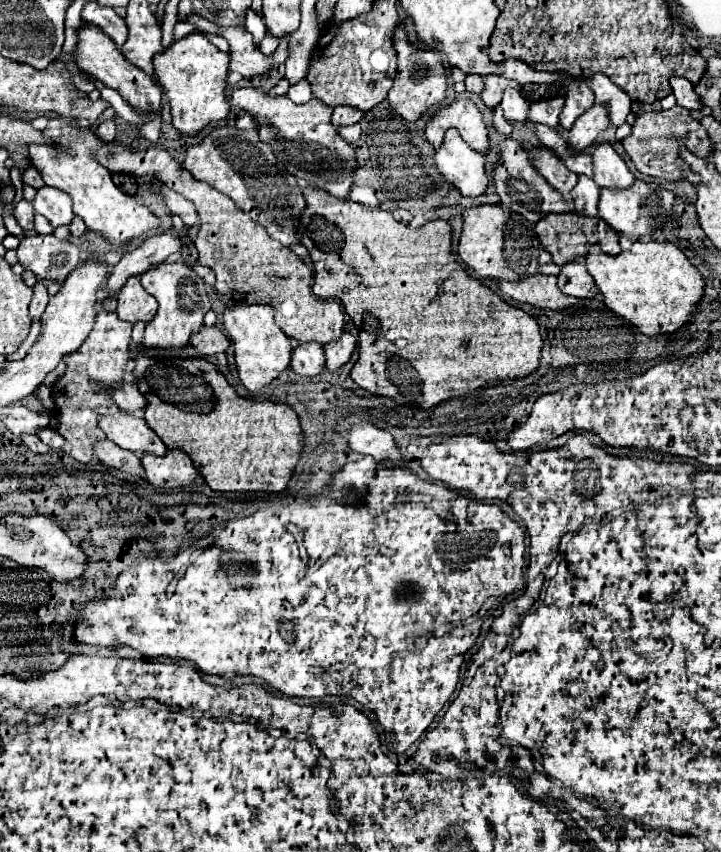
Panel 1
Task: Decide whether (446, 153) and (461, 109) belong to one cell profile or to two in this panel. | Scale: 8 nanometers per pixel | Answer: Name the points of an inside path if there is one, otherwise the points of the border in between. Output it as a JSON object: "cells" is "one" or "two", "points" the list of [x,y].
{"cells":"two","points":[[435,147],[439,147],[442,144],[443,136],[449,128],[455,128],[472,149],[478,151],[479,154],[486,155]]}

